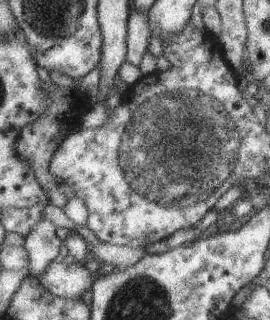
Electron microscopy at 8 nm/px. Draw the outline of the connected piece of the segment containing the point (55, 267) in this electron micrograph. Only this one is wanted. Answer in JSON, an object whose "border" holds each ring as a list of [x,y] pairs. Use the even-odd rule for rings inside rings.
{"border":[[[51,260],[38,281],[53,296],[77,300],[85,290],[89,290],[94,279],[84,265],[75,260]]]}

